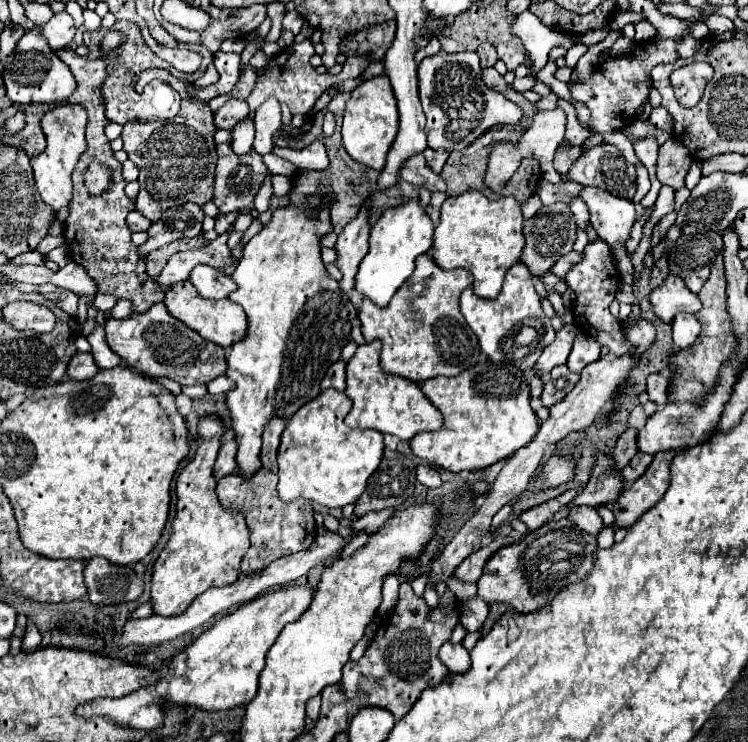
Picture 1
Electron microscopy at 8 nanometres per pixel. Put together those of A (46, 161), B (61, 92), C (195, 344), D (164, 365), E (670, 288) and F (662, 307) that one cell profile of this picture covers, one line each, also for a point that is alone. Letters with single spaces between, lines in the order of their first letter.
A
B
C D
E F

